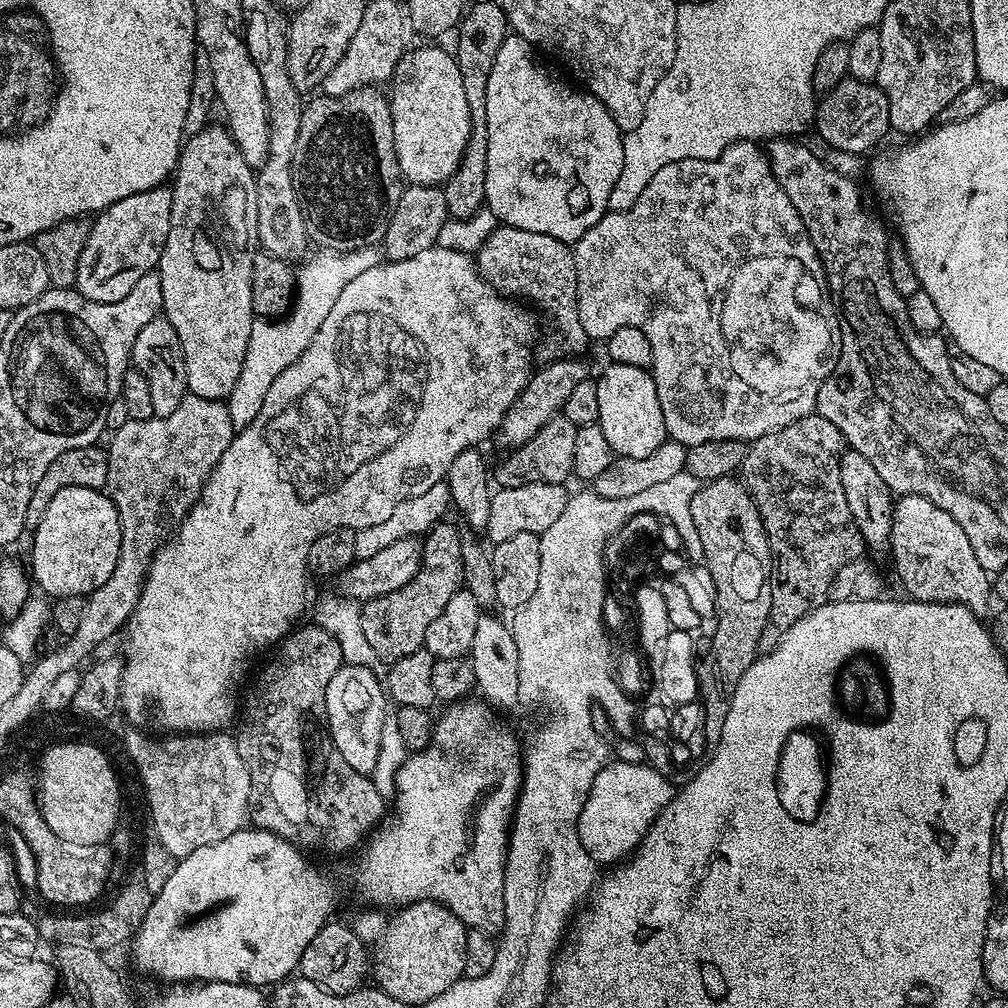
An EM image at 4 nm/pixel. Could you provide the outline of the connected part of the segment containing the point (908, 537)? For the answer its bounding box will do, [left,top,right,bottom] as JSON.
[890,496,993,614]

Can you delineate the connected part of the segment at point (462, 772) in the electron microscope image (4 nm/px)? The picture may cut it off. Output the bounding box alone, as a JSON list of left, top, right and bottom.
[356,698,525,934]

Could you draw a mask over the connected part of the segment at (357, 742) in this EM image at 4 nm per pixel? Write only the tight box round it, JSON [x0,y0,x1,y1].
[326,664,386,774]

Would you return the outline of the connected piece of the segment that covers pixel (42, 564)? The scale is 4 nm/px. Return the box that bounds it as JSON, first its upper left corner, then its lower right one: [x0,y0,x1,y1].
[30,486,122,598]

